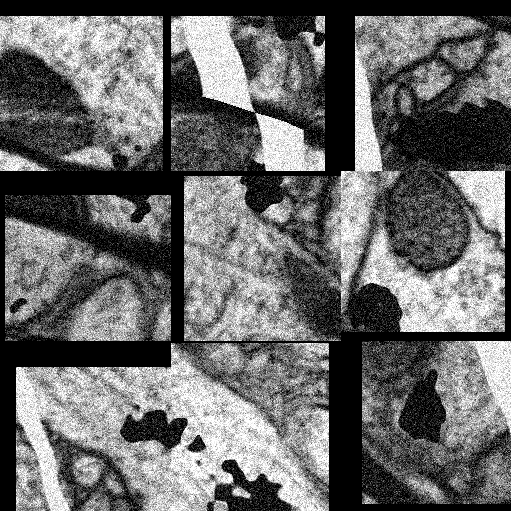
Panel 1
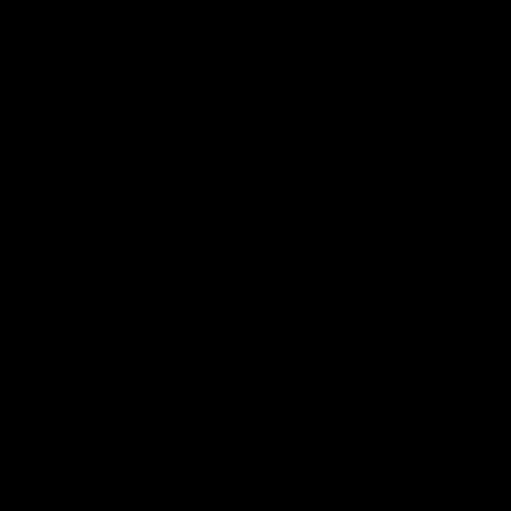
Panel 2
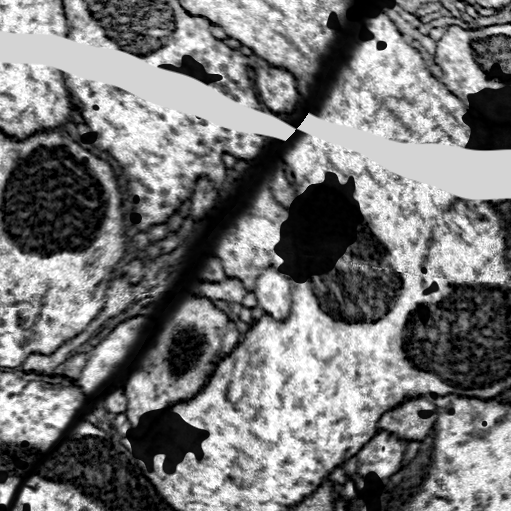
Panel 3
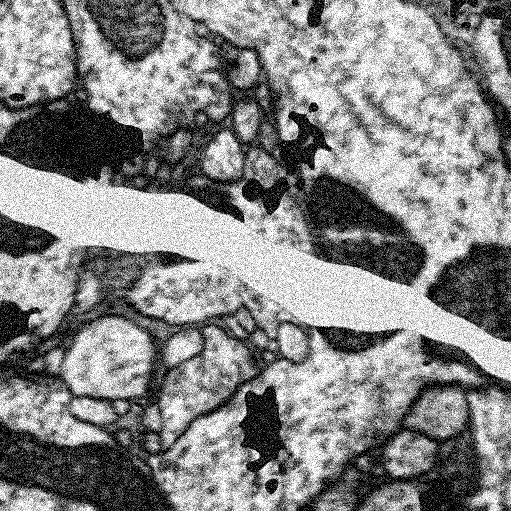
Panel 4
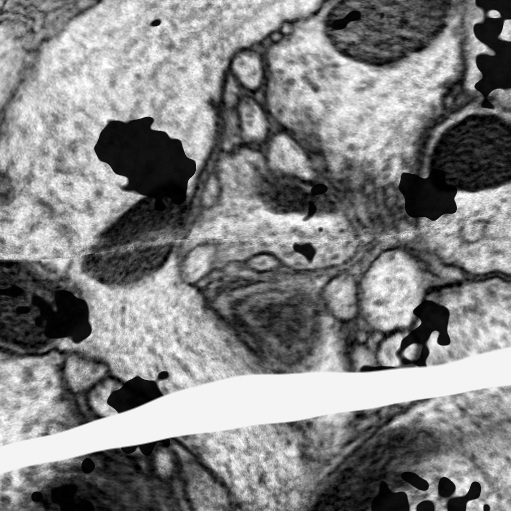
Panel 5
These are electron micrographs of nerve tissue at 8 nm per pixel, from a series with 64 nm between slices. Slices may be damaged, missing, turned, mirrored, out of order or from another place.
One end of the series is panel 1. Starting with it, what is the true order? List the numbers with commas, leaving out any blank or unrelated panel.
1, 5, 3, 4

